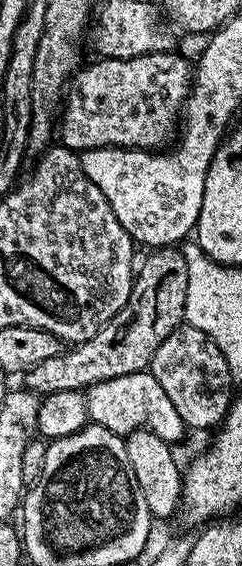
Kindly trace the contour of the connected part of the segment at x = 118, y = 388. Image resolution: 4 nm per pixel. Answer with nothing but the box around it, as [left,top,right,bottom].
[85,370,185,445]

